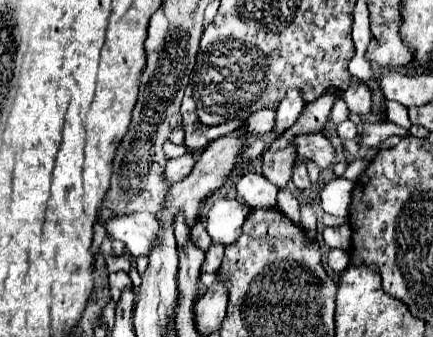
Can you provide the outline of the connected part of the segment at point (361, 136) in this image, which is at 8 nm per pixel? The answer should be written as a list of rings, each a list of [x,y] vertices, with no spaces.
[[[390,121],[386,123],[362,123],[358,125],[358,141],[364,145],[380,145],[384,139],[390,135],[400,135],[404,137],[406,131]]]

